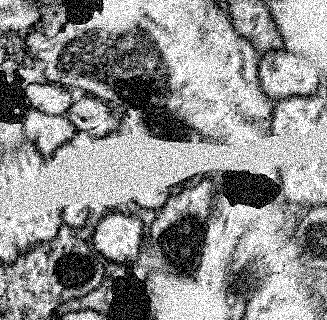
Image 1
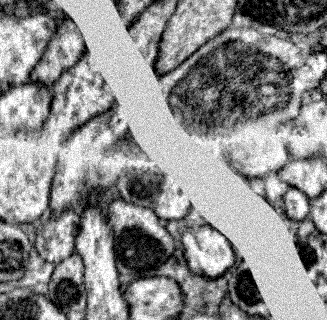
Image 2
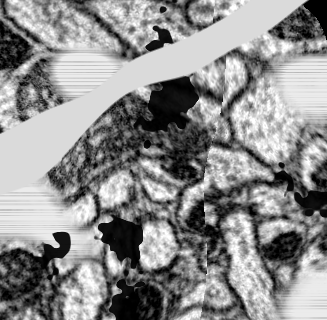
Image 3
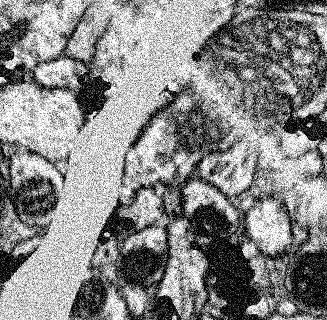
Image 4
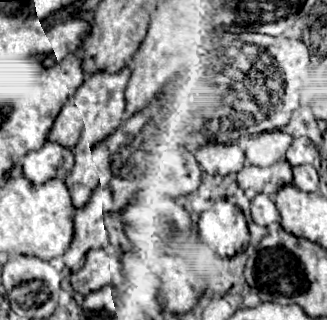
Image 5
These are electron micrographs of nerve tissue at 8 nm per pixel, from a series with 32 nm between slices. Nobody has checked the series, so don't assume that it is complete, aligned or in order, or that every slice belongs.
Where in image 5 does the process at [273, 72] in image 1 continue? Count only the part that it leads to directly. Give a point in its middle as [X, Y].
[53, 161]

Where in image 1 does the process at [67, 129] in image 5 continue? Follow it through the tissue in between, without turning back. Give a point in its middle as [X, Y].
[250, 18]

